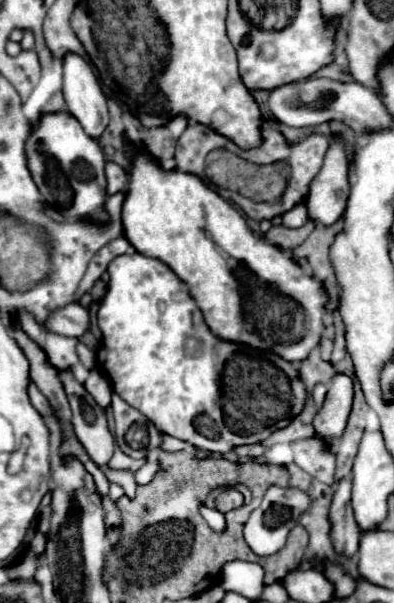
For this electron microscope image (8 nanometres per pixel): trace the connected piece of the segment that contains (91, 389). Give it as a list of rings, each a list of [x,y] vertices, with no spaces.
[[[93,368],[89,378],[85,380],[85,390],[95,398],[95,402],[101,406],[101,408],[107,408],[111,404],[111,384],[109,380],[99,372],[99,368]]]

